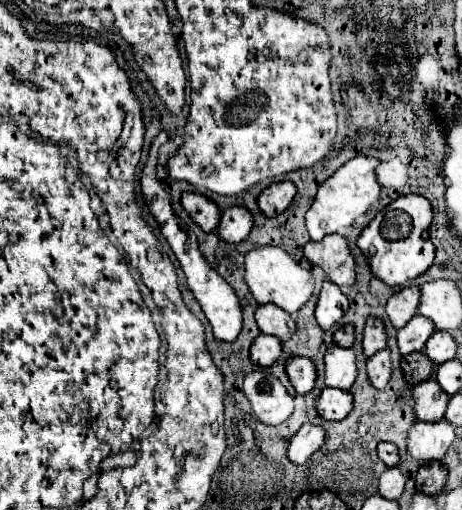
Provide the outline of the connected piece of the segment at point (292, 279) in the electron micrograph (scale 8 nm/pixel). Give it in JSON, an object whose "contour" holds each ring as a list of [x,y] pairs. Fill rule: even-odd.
{"contour":[[[261,246],[245,256],[245,282],[259,304],[273,302],[289,314],[295,314],[311,298],[315,286],[313,274],[301,268],[283,248],[277,246]]]}

